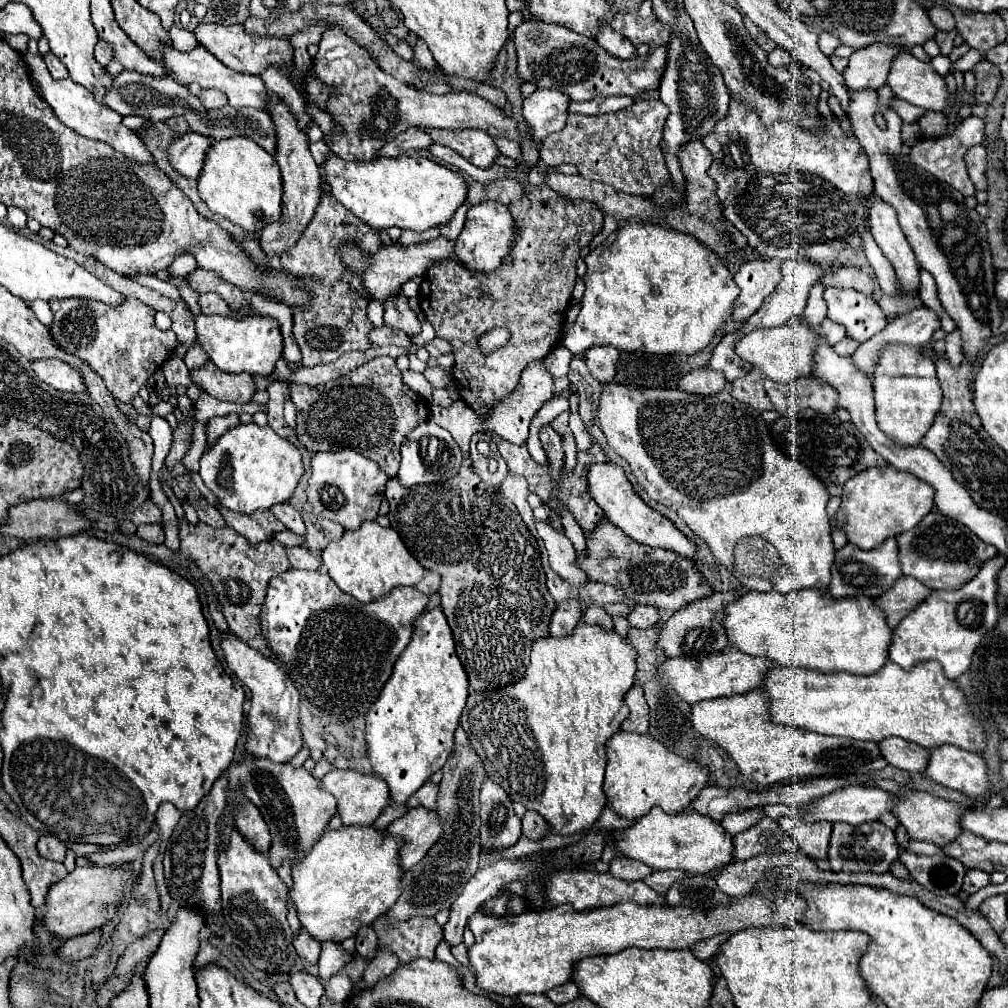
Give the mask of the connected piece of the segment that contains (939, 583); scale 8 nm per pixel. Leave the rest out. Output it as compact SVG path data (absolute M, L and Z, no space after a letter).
M929 512L913 530L897 534L897 546L899 546L899 560L901 570L907 576L917 578L925 586L933 590L955 590L961 588L965 582L969 582L981 566L999 554L993 546L981 542L967 526L951 520L945 514Z

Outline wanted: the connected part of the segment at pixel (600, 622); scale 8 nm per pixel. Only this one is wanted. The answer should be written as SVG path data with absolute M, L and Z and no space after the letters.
M587 608L583 620L589 624L597 624L603 630L613 630L613 618L603 608Z

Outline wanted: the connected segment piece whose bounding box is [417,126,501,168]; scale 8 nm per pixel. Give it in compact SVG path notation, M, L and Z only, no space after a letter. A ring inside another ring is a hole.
M417 126L421 132L429 134L435 144L453 148L457 154L467 158L471 164L479 168L493 166L495 158L501 154L495 140L483 130L435 130L427 126Z

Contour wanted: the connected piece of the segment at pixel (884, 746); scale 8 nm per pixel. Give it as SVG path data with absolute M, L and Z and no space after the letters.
M885 738L883 742L879 742L879 746L891 766L907 772L925 772L925 764L929 762L927 748L901 738Z

